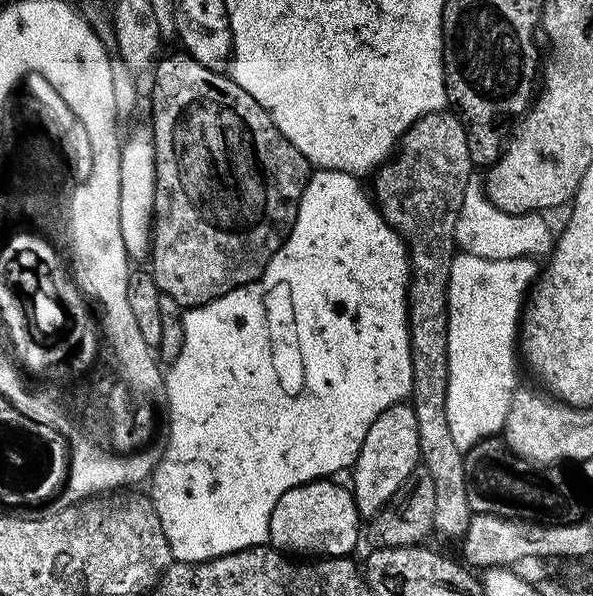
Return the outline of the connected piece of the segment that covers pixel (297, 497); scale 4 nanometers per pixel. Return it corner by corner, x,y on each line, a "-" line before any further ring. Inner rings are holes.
317,479
295,488
288,489
276,501
275,508
271,512
271,523
268,525
268,543
274,549
282,552
299,552
301,556
320,556
320,557
350,557
359,542
359,524
361,517
357,505
354,502
352,491
335,483
334,479

